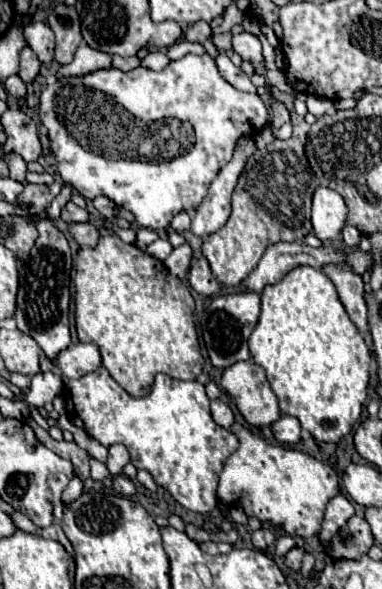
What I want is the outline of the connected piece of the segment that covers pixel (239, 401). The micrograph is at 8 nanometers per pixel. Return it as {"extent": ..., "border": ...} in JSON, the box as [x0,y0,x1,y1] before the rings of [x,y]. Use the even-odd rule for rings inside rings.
{"extent":[221,361,279,427],"border":[[[237,361],[223,371],[221,387],[237,405],[247,423],[255,427],[271,425],[279,419],[277,397],[265,377],[265,369],[253,361]]]}

